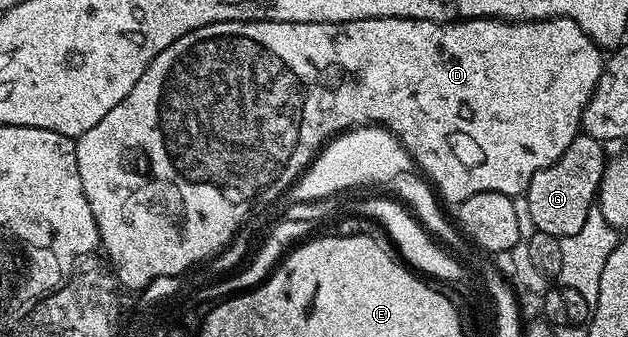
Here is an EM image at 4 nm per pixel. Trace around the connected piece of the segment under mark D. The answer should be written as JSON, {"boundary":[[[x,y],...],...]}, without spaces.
{"boundary":[[[364,18],[350,22],[216,22],[195,28],[163,48],[163,52],[147,64],[143,76],[139,76],[139,84],[135,84],[95,128],[87,128],[87,132],[76,139],[79,180],[83,180],[87,204],[91,204],[91,216],[95,216],[101,237],[100,249],[109,253],[112,262],[118,265],[121,282],[138,286],[142,291],[154,276],[172,271],[188,272],[195,260],[214,249],[219,240],[231,236],[233,226],[256,199],[270,198],[276,190],[286,187],[302,171],[306,158],[316,146],[334,134],[340,124],[372,119],[391,126],[392,134],[407,144],[414,163],[445,202],[460,204],[476,193],[489,190],[510,196],[524,195],[531,184],[531,176],[555,164],[581,130],[583,108],[589,103],[605,69],[606,59],[601,58],[601,54],[602,47],[595,45],[570,18],[544,18],[542,22],[463,18],[443,23],[418,18]]]}

